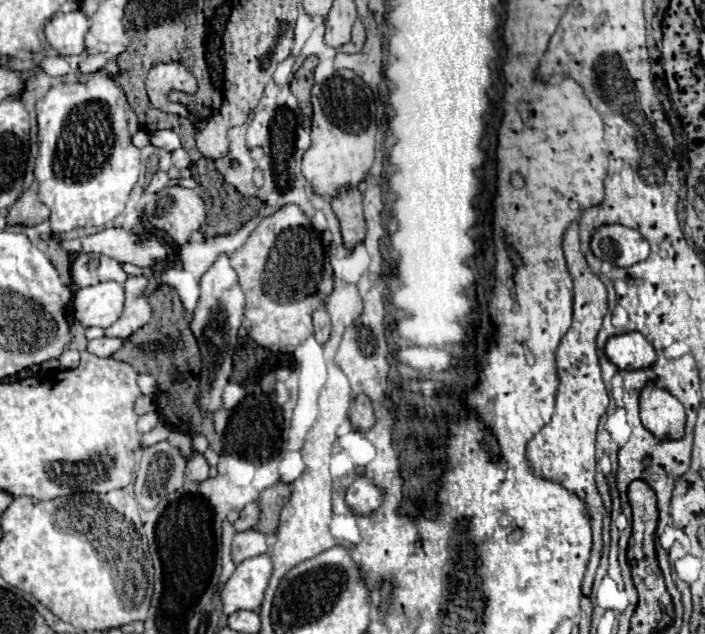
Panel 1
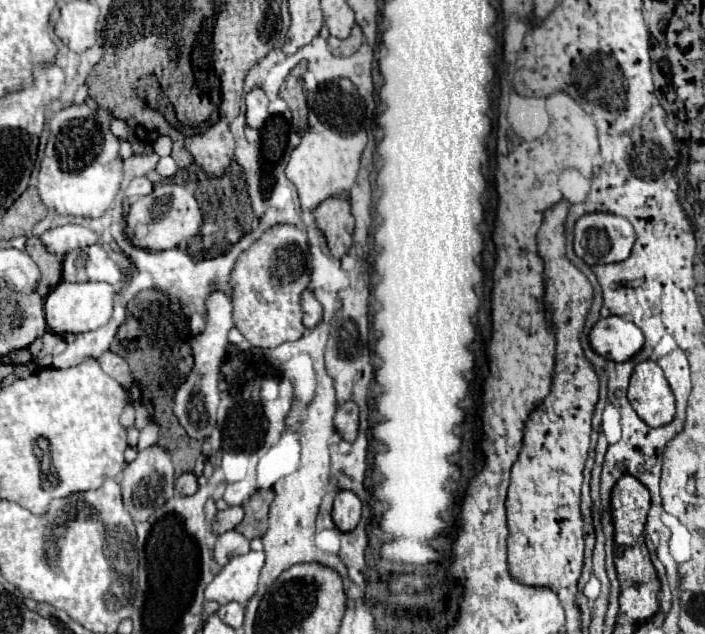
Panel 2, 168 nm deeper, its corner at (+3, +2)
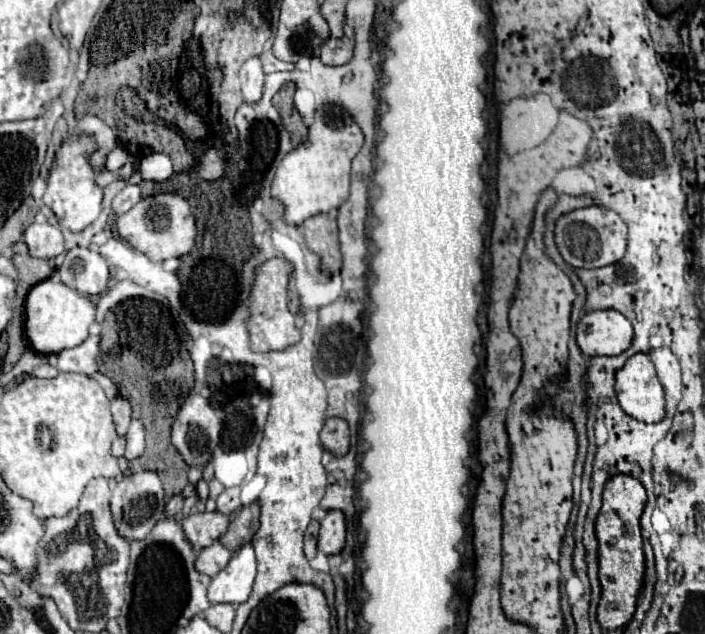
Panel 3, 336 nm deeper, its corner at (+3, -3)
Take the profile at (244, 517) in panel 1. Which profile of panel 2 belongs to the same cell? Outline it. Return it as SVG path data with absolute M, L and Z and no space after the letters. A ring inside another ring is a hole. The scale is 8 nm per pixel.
M231 506L227 510L219 510L213 524L211 524L211 532L215 536L219 536L227 530L233 530L241 520L243 520L243 508L241 506Z

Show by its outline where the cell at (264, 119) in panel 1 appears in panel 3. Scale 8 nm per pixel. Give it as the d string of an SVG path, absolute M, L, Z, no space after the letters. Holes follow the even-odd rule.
M257 57L245 61L241 71L239 71L239 79L241 79L243 101L247 105L257 103L263 95L263 79L265 79L265 73L261 69L261 61Z

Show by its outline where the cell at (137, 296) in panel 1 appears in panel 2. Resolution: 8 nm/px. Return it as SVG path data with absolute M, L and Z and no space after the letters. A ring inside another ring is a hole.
M115 306L115 312L111 316L111 320L91 332L83 332L77 334L65 348L65 352L61 352L59 356L53 358L53 368L69 368L69 366L77 366L89 358L99 360L103 352L109 350L109 344L115 338L117 328L125 322L127 318L127 308L125 306Z

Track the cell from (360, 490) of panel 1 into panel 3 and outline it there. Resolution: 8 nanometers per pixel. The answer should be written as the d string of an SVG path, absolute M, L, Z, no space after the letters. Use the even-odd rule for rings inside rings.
M329 511L327 517L321 521L319 531L319 551L333 555L345 547L345 533L347 533L347 519L343 511Z

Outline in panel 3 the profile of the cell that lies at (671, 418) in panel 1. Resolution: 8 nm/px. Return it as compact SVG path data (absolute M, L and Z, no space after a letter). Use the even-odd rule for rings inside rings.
M633 355L615 377L621 409L637 421L659 423L665 419L665 391L649 355Z

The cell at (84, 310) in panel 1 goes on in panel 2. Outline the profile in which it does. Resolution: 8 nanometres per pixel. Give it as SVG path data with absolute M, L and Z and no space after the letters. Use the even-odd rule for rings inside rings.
M61 282L57 288L53 288L45 298L45 320L53 334L65 336L65 334L79 334L87 330L95 330L109 322L113 314L113 296L115 288L105 282L85 282L85 284L71 284Z

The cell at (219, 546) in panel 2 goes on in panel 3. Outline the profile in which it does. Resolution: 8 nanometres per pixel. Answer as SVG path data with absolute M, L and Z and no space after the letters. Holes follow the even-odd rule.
M215 541L213 545L201 549L199 557L197 557L197 571L209 575L213 573L213 577L231 561L233 551L229 547L225 547L223 543Z

